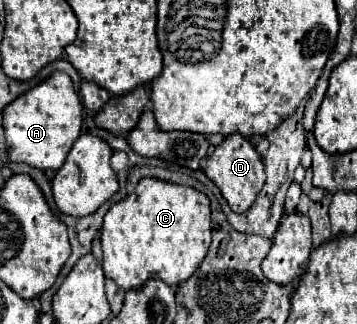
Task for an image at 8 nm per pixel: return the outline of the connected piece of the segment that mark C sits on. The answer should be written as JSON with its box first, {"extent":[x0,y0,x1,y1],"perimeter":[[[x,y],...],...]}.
{"extent":[100,178,212,288],"perimeter":[[[142,178],[134,194],[106,212],[100,240],[104,250],[104,274],[120,288],[140,288],[150,278],[176,286],[188,280],[208,254],[212,242],[210,200],[194,188]]]}

